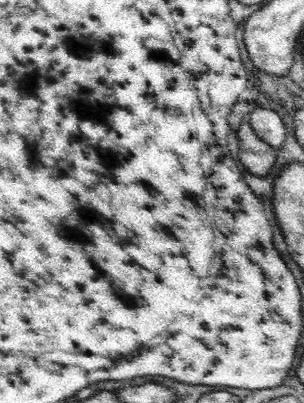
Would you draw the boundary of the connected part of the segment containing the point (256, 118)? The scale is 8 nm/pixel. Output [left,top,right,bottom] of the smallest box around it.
[246,108,287,151]

